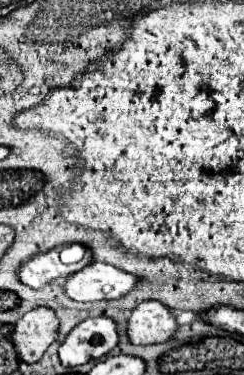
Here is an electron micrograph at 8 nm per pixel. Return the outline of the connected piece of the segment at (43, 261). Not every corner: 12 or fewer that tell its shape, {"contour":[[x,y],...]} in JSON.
{"contour":[[59,249],[33,255],[21,263],[17,277],[37,289],[45,283],[65,279],[91,263],[65,265]]}

